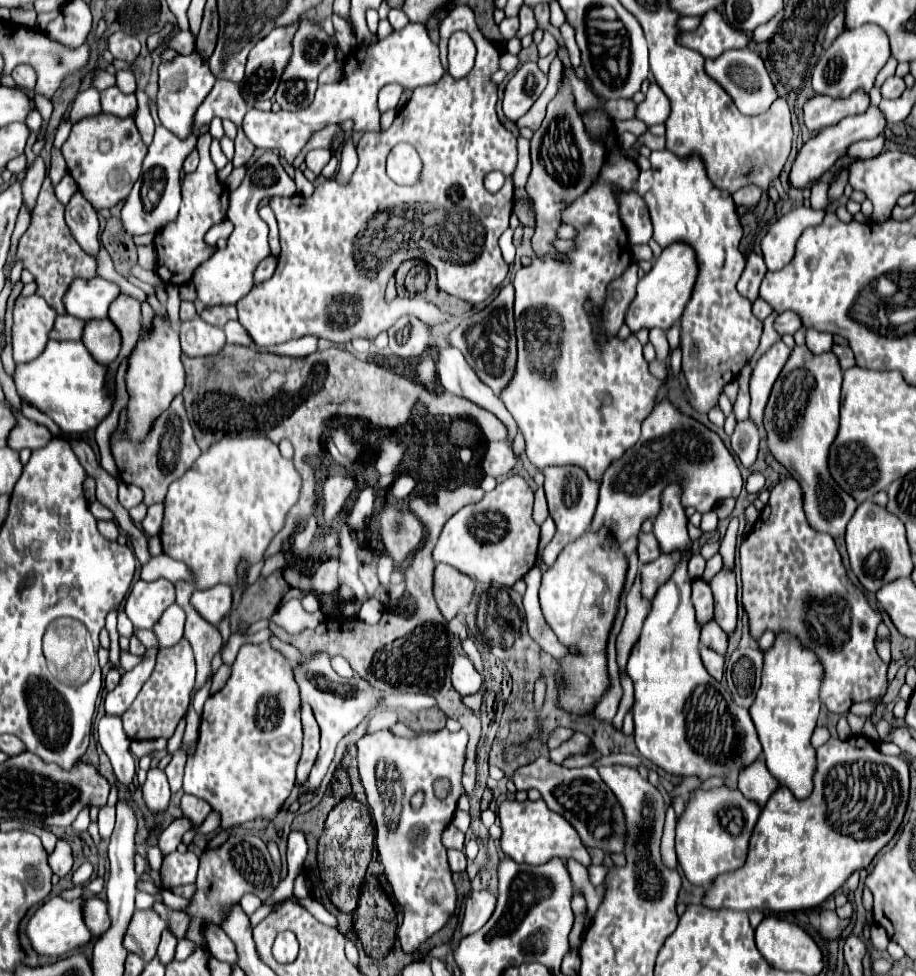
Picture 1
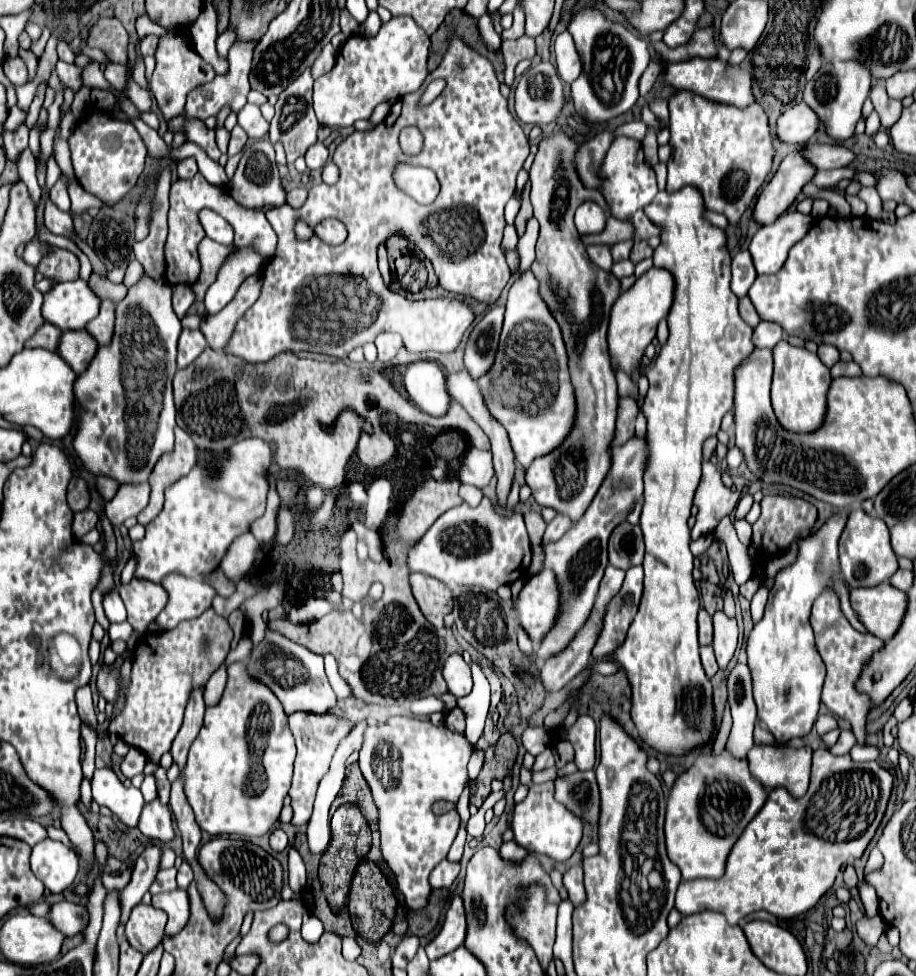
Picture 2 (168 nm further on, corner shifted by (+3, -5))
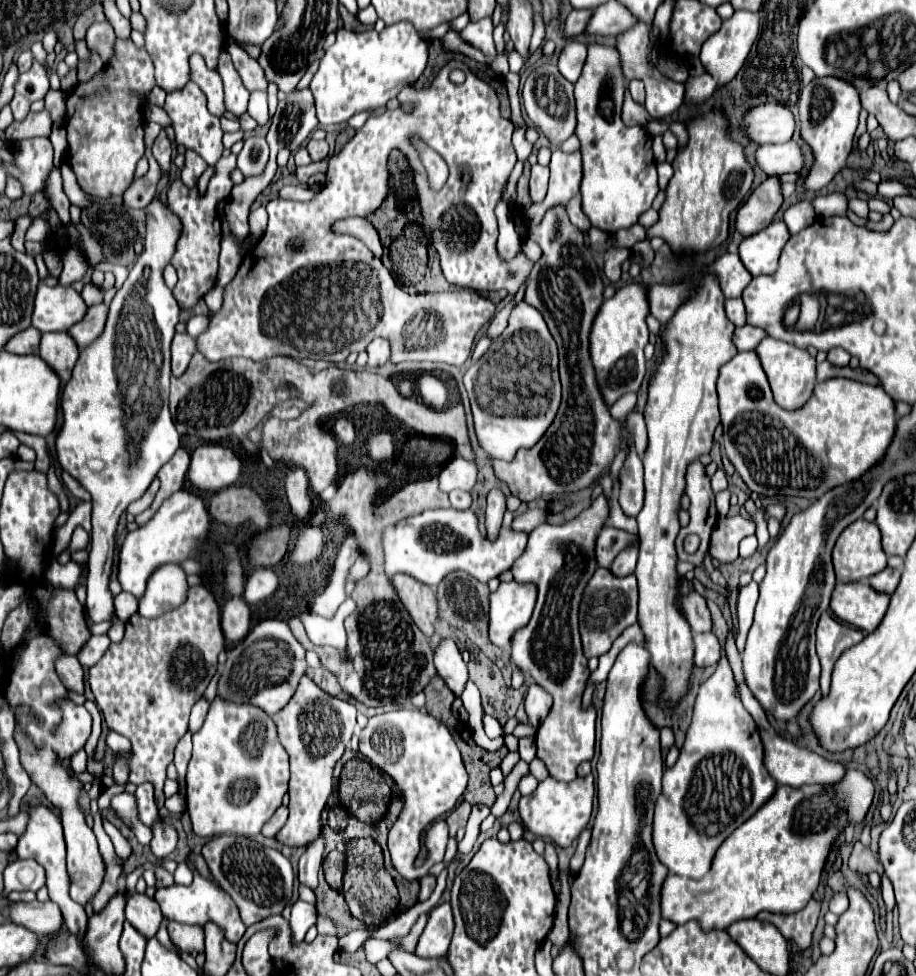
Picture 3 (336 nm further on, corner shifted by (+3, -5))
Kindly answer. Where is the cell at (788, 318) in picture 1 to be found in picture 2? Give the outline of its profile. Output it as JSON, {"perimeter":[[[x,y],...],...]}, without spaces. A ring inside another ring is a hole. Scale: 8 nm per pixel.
{"perimeter":[[[762,321],[754,327],[752,341],[754,341],[754,347],[758,347],[758,349],[764,349],[764,347],[772,349],[780,339],[782,339],[782,327],[778,323]]]}

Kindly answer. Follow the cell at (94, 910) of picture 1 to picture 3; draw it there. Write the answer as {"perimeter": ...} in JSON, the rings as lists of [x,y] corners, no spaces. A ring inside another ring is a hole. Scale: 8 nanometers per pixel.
{"perimeter":[[[52,901],[12,903],[8,915],[10,915],[10,921],[24,925],[30,931],[36,931],[38,935],[56,935],[60,933],[60,927],[64,925],[60,907]]]}

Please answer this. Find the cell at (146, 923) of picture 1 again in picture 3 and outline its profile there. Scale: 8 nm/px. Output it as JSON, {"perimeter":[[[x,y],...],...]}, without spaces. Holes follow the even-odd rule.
{"perimeter":[[[132,893],[128,897],[126,903],[126,921],[140,931],[140,935],[144,935],[146,939],[156,937],[160,925],[162,925],[162,911],[160,905],[150,899],[148,895],[140,895],[140,893]]]}

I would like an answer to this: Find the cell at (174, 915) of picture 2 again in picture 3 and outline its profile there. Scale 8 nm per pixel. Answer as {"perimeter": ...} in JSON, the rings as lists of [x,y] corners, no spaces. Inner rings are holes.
{"perimeter":[[[194,875],[194,881],[192,881],[190,887],[172,885],[172,887],[156,889],[154,899],[160,903],[162,913],[164,913],[164,917],[168,921],[178,921],[178,923],[188,923],[188,925],[194,925],[194,923],[204,925],[210,919],[210,921],[218,923],[226,931],[226,939],[230,939],[232,943],[238,943],[240,937],[246,931],[246,925],[240,921],[238,909],[232,903],[232,899],[228,899],[228,895],[222,889],[218,889],[212,881],[208,881],[208,879],[200,877],[200,875]]]}

